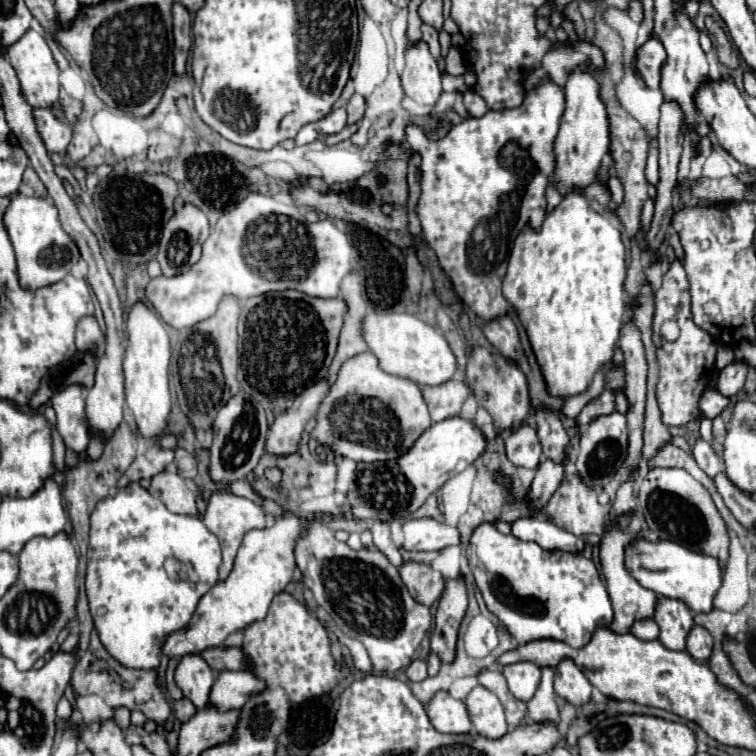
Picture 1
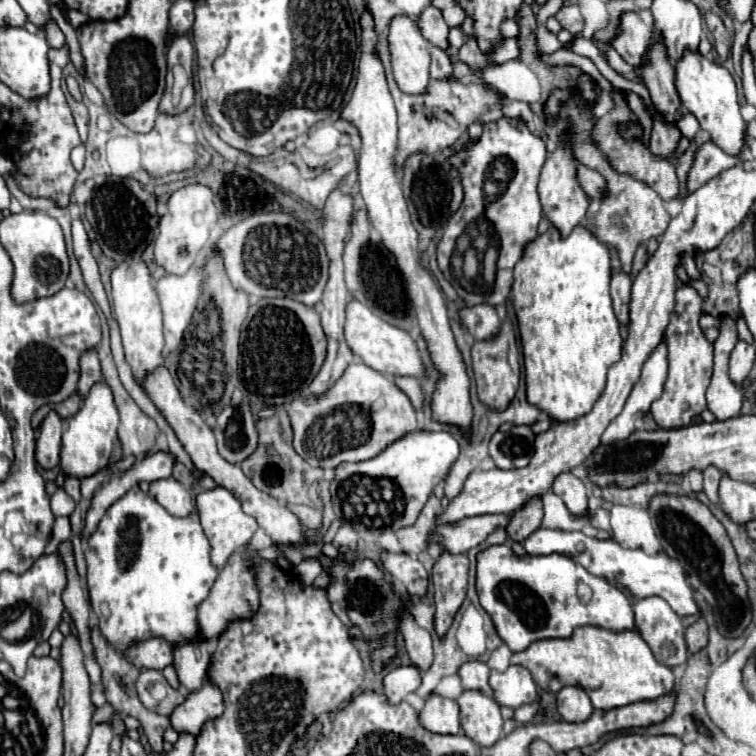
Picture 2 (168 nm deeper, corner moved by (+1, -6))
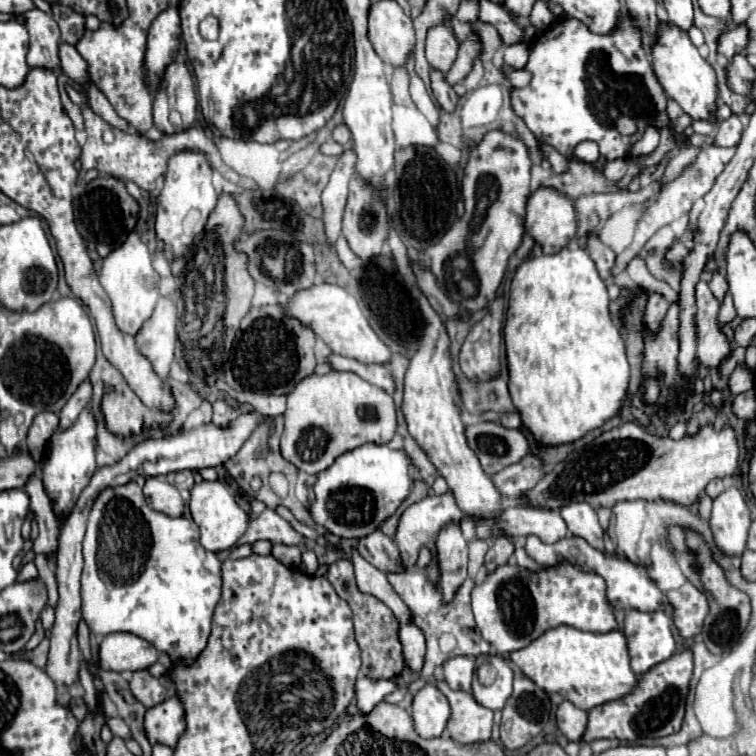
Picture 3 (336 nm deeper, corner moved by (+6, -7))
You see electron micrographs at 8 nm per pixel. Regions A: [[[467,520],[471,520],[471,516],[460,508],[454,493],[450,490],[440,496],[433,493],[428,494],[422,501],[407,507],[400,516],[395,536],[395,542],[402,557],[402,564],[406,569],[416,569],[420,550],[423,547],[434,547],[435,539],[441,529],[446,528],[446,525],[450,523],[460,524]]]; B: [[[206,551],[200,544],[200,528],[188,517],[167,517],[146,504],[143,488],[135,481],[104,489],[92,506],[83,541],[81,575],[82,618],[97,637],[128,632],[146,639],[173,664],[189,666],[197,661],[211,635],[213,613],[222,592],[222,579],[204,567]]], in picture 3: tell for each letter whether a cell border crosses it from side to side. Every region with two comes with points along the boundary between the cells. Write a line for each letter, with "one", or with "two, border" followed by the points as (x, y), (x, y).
A: one
B: one

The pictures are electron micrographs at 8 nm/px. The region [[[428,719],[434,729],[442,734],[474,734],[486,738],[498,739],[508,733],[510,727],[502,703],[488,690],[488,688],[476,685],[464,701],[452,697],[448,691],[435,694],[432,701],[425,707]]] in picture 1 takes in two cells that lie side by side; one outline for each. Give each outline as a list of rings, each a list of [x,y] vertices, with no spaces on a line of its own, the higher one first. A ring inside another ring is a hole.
[[[476,685],[471,690],[464,703],[472,719],[474,734],[486,738],[498,739],[508,733],[510,727],[502,703],[488,690],[488,688]]]
[[[441,691],[435,694],[425,709],[434,729],[442,734],[468,734],[473,732],[472,719],[466,709],[466,704],[464,701],[452,697],[448,691]]]

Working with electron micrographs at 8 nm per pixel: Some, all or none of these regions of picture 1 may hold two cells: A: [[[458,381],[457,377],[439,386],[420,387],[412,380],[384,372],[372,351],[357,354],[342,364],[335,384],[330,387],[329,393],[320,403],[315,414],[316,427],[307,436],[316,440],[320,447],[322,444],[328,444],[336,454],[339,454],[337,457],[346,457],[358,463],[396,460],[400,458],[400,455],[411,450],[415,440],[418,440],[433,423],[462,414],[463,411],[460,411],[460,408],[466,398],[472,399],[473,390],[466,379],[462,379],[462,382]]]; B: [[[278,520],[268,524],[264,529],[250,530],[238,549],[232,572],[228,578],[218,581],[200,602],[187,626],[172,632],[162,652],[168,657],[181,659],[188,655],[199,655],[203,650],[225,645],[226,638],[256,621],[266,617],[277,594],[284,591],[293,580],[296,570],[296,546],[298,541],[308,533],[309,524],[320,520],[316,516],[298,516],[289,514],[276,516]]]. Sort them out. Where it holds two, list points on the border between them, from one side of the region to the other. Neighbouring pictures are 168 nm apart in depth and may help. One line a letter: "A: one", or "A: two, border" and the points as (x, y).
A: two, border (422, 387), (423, 398), (427, 403), (428, 413), (433, 422)
B: one

